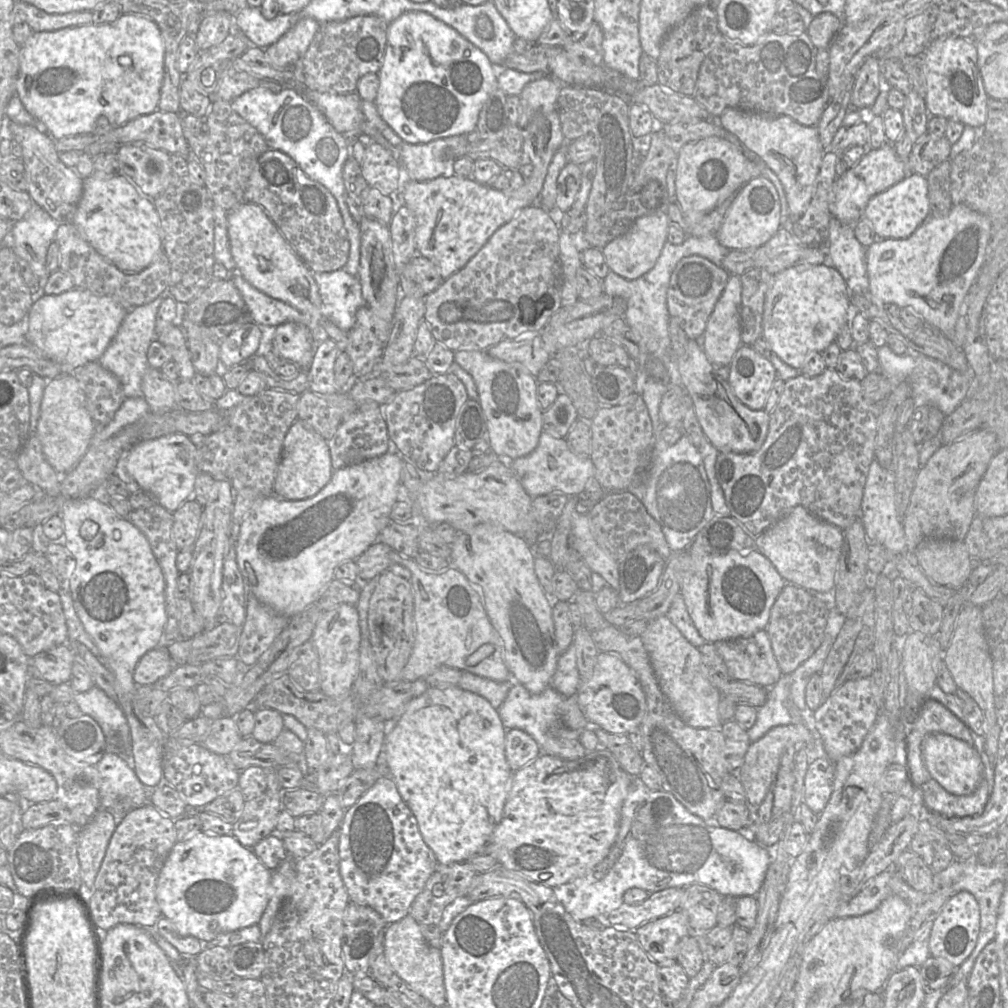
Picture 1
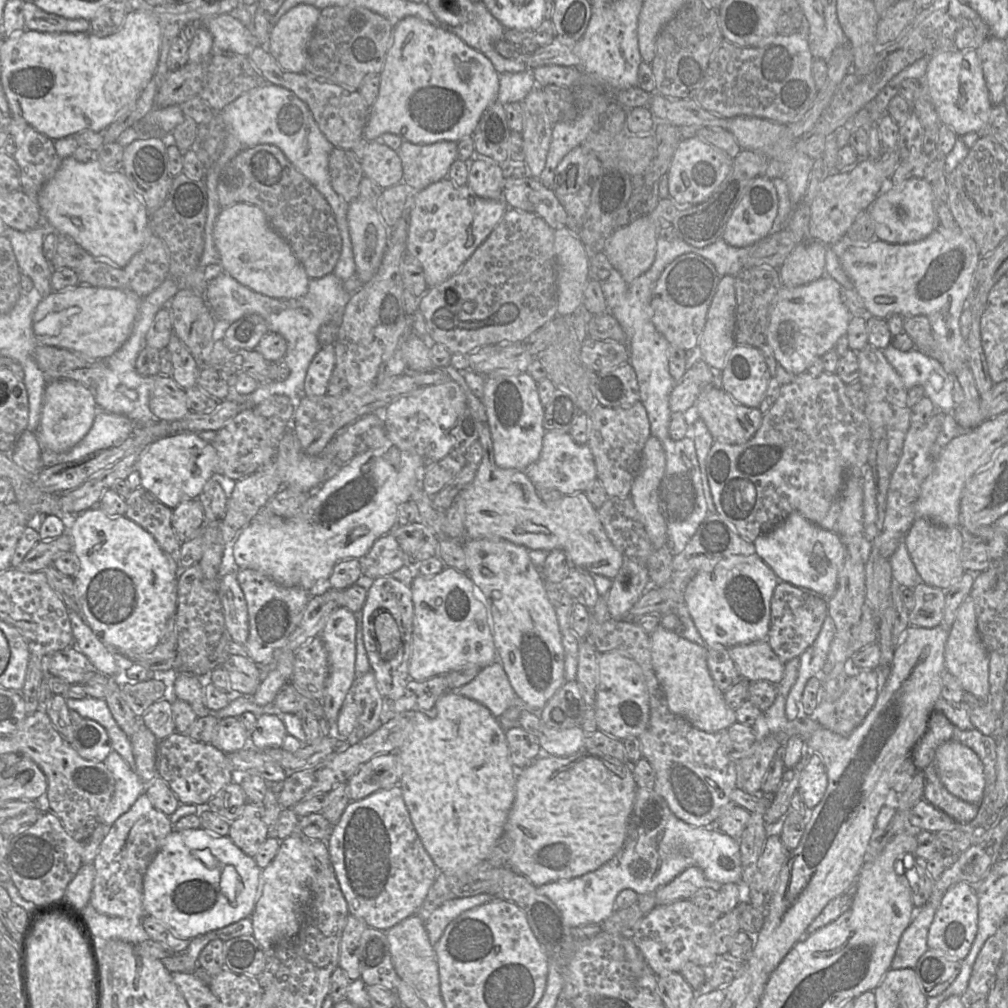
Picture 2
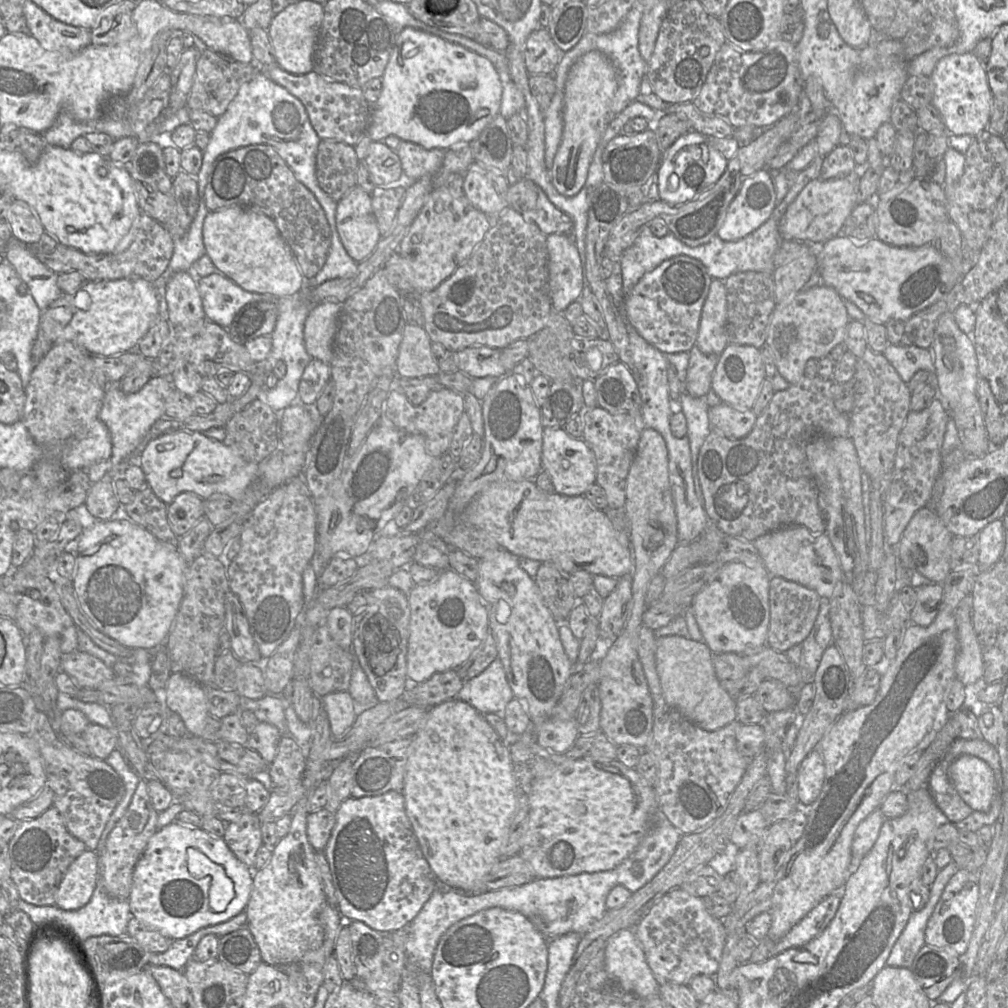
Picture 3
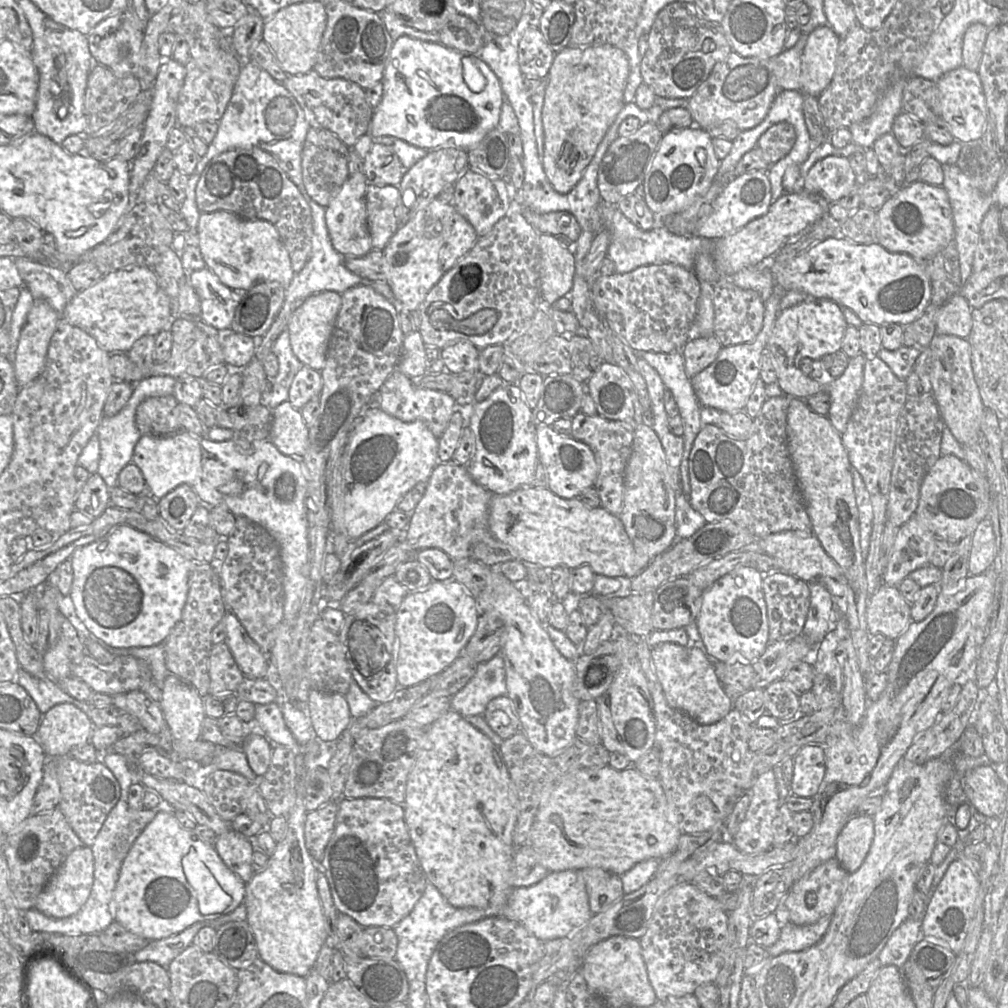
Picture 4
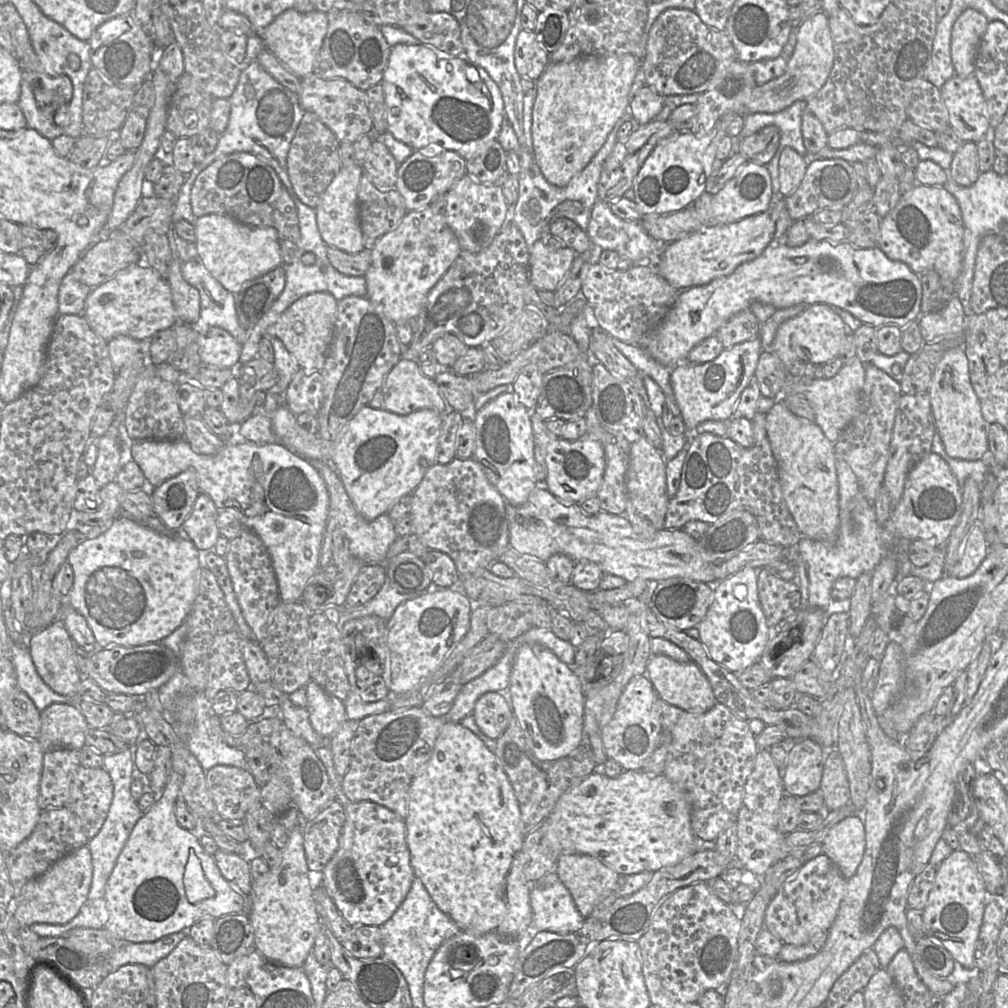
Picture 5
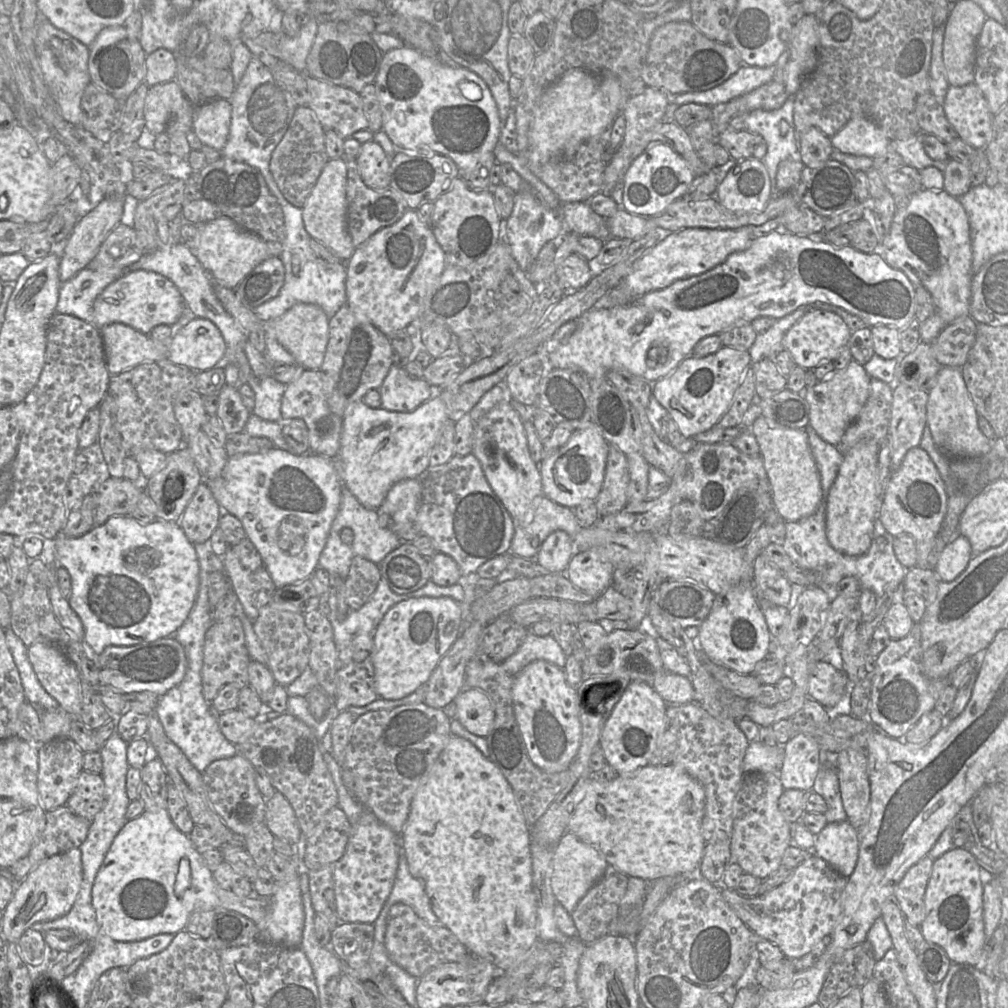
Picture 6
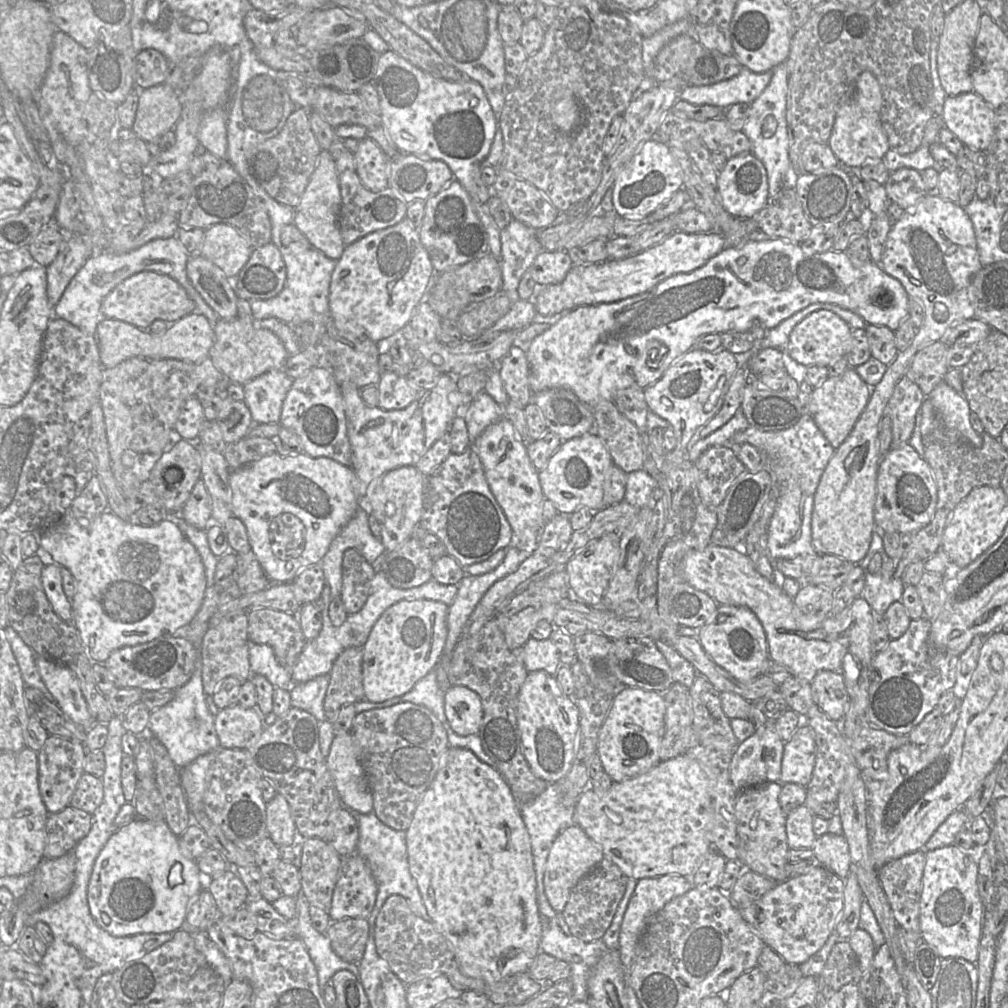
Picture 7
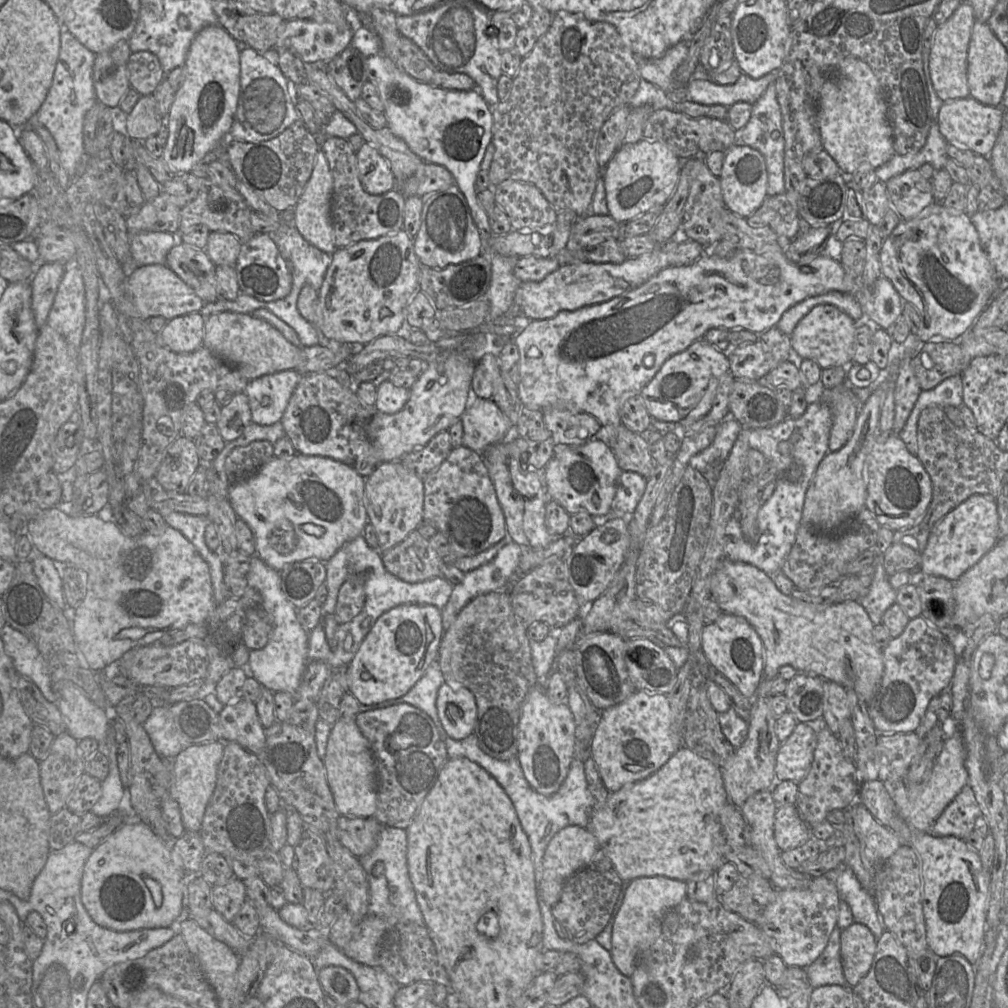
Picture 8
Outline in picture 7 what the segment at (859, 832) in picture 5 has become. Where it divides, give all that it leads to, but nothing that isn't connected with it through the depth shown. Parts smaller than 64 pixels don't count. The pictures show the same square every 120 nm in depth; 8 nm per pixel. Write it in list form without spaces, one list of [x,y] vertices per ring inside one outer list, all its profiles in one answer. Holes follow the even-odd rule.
[[[826,833],[817,837],[812,850],[813,859],[845,881],[850,873],[851,857],[844,835]]]

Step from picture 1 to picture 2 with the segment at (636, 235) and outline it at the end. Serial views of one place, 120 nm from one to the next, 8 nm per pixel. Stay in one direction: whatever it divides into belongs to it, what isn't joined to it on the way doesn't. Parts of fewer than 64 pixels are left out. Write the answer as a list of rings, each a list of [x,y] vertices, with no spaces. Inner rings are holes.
[[[648,215],[616,229],[604,245],[604,253],[626,282],[646,272],[655,259],[659,228]]]

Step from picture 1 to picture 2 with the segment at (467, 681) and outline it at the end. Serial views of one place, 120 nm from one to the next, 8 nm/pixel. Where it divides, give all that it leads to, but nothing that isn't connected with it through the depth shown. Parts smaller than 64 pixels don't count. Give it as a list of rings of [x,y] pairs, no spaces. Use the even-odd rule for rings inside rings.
[[[498,660],[482,668],[469,683],[451,691],[484,705],[495,718],[499,718],[509,707],[523,704]]]

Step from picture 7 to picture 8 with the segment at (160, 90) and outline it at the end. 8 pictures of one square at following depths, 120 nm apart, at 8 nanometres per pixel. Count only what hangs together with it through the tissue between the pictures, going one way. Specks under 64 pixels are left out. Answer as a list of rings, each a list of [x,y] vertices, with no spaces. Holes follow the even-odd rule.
[[[153,94],[141,96],[127,115],[127,134],[133,140],[145,141],[156,136],[163,124],[166,124],[166,118],[157,114]]]

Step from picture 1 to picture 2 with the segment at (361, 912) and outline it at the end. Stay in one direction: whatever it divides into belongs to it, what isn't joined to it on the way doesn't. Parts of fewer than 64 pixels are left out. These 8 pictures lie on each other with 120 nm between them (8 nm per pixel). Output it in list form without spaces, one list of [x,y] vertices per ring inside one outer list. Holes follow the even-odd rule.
[[[348,914],[340,941],[339,966],[351,981],[361,979],[358,947],[366,928],[368,925],[362,919]]]

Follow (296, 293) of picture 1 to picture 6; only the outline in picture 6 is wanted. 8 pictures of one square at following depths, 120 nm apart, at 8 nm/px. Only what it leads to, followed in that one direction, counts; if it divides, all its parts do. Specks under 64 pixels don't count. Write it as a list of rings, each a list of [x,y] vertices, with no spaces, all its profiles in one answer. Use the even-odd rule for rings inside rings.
[[[218,217],[196,226],[199,245],[194,251],[195,256],[216,284],[236,289],[259,263],[270,257],[267,245],[260,236],[241,228],[228,217]]]

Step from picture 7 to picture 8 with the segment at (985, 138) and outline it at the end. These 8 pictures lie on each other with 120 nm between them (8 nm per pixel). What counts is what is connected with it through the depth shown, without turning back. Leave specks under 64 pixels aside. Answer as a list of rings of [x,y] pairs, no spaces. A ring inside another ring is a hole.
[[[972,97],[944,103],[937,124],[947,143],[963,146],[976,155],[989,157],[1000,134],[1004,109],[979,103]]]

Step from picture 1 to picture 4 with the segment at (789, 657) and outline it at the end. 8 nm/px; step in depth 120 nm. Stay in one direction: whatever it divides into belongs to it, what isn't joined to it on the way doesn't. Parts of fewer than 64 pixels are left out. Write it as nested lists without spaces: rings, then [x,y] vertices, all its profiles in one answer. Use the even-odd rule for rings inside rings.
[[[785,572],[768,573],[762,581],[771,641],[791,640],[802,634],[810,606],[809,585]]]

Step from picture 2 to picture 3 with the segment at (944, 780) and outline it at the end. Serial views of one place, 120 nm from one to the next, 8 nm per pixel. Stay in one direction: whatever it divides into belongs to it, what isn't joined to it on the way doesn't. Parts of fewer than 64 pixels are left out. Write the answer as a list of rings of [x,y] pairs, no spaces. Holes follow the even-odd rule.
[[[962,755],[948,768],[948,777],[960,797],[973,811],[990,809],[997,784],[990,766],[972,755]]]

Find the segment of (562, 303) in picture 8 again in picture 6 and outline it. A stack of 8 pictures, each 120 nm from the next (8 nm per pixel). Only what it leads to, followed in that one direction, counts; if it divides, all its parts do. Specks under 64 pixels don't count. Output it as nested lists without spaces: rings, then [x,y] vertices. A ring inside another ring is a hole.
[[[748,226],[736,229],[691,227],[669,233],[639,258],[617,286],[630,289],[631,297],[661,290],[673,282],[702,274],[722,263],[729,254],[747,249],[753,239]]]

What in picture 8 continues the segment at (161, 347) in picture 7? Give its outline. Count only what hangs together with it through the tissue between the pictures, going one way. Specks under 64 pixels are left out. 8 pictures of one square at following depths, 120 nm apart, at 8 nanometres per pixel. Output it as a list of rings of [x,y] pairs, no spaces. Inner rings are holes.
[[[192,312],[167,320],[158,334],[159,343],[176,353],[189,353],[203,345],[207,318]]]

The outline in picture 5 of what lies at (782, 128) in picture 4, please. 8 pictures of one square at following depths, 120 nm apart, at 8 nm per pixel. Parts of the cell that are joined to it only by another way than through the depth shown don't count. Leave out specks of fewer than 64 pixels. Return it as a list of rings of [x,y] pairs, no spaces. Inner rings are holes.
[[[768,125],[739,141],[738,152],[747,160],[766,165],[779,146],[780,129]]]

